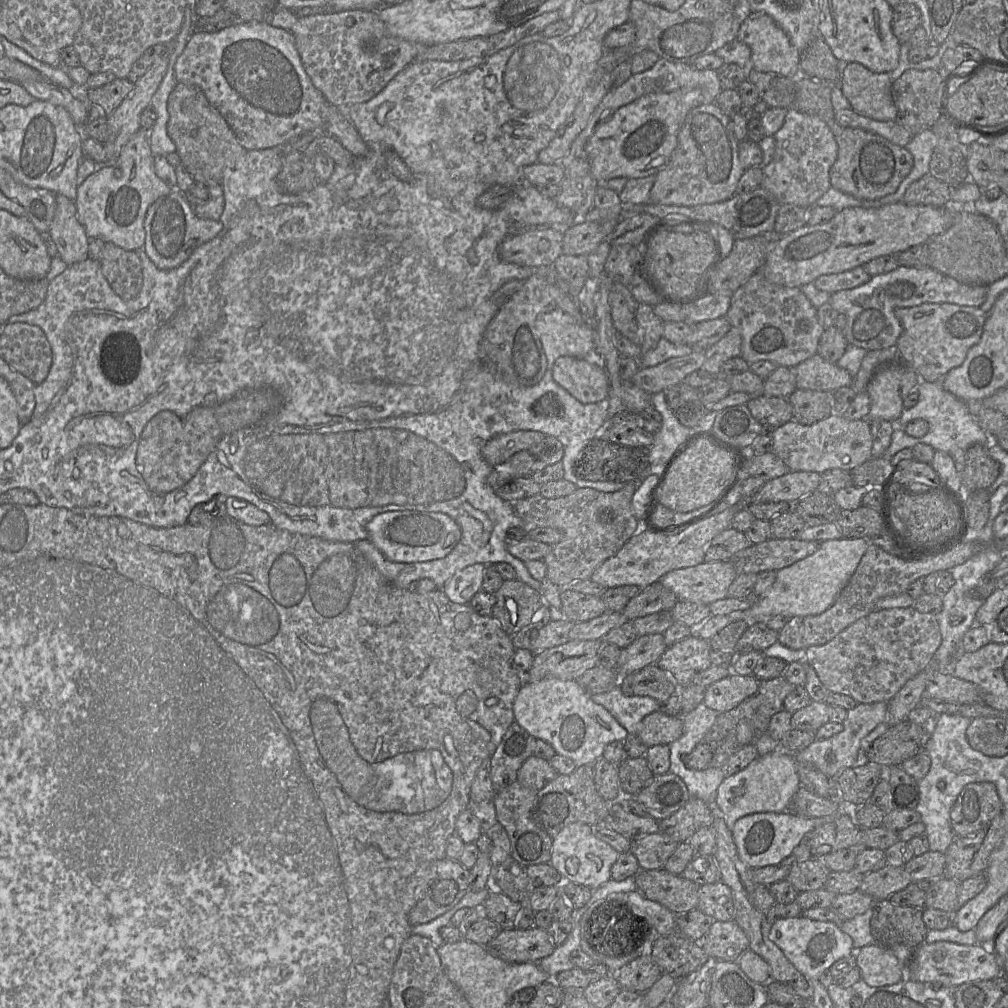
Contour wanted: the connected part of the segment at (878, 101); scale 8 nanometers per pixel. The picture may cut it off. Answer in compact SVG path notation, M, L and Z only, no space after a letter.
M860 63L842 65L841 90L856 112L878 121L893 121L898 109L892 98L893 81L889 73L874 73Z

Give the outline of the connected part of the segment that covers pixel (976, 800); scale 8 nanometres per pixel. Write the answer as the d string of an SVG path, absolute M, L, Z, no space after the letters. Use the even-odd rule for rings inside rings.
M992 782L967 784L951 810L952 829L956 837L974 836L1002 812L1002 802Z

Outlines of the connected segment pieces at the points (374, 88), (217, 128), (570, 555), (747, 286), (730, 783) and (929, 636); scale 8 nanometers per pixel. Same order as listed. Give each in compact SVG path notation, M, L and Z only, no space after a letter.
M366 10L298 16L291 33L312 83L338 108L375 97L425 46L391 36L378 12Z
M177 83L168 97L167 133L176 146L181 164L195 182L208 185L221 183L226 166L234 165L246 153L221 114L195 86Z
M651 464L651 474L649 474L648 476L641 476L640 478L634 481L631 481L627 483L628 485L625 486L623 489L619 491L615 491L615 492L602 492L594 488L577 488L572 494L568 496L549 499L538 494L538 495L535 495L529 498L524 498L524 499L514 502L515 513L521 519L522 526L525 529L533 530L533 529L541 528L541 527L551 527L563 533L563 539L560 542L554 544L552 546L552 550L550 551L550 553L543 559L543 561L545 562L547 566L546 581L554 583L557 586L559 586L561 588L561 592L562 590L571 590L567 588L570 584L574 584L575 582L581 581L581 580L591 579L592 574L605 560L617 554L619 550L621 550L621 548L626 544L626 542L641 529L640 521L636 518L633 512L633 505L632 505L633 495L650 475L656 474L656 473L657 472L655 472L655 467Z
M761 270L733 292L726 317L731 327L741 333L740 355L749 364L769 360L778 366L794 368L817 354L819 340L825 330L819 323L817 308L801 288L774 284L765 278Z
M778 750L759 756L741 772L725 777L716 793L714 810L723 817L731 831L736 821L743 816L765 812L784 812L790 809L801 786L794 755Z
M914 607L876 610L860 618L824 645L807 646L805 663L816 672L828 691L850 696L856 702L888 702L909 680L926 669L941 645L936 616L920 613Z

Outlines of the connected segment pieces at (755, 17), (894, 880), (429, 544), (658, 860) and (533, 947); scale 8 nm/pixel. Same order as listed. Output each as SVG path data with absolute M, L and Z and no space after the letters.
M752 12L742 23L737 38L750 47L751 65L754 69L790 79L799 77L801 51L791 44L786 33L766 13Z
M886 865L882 869L864 875L859 890L875 901L889 897L913 883L904 867Z
M402 510L384 512L367 524L368 539L395 562L412 563L436 560L447 556L461 538L459 525L444 513Z
M653 833L632 840L630 852L636 857L640 870L657 870L663 868L679 844L661 833Z
M531 927L503 929L485 947L491 955L508 963L538 963L556 946L548 930Z

